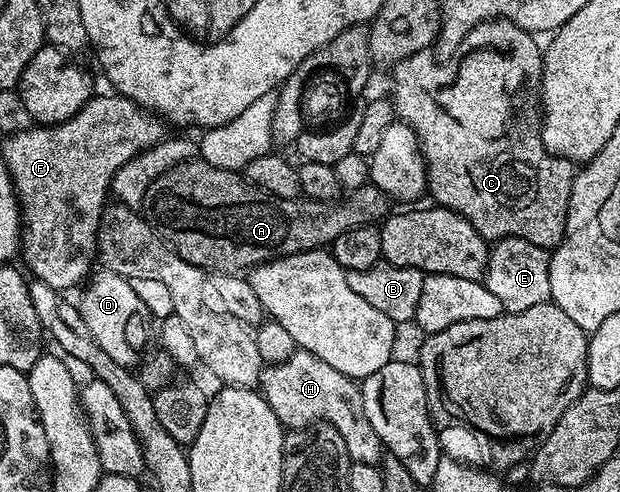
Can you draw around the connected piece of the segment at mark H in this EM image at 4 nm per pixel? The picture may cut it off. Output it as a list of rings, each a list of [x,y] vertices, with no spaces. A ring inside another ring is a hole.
[[[296,351],[276,365],[267,365],[259,374],[258,392],[269,403],[273,415],[288,430],[302,429],[312,423],[331,425],[345,441],[345,451],[351,461],[379,465],[385,450],[377,431],[369,427],[369,415],[365,415],[362,388],[352,378],[333,371],[329,363],[321,363],[317,355]]]

